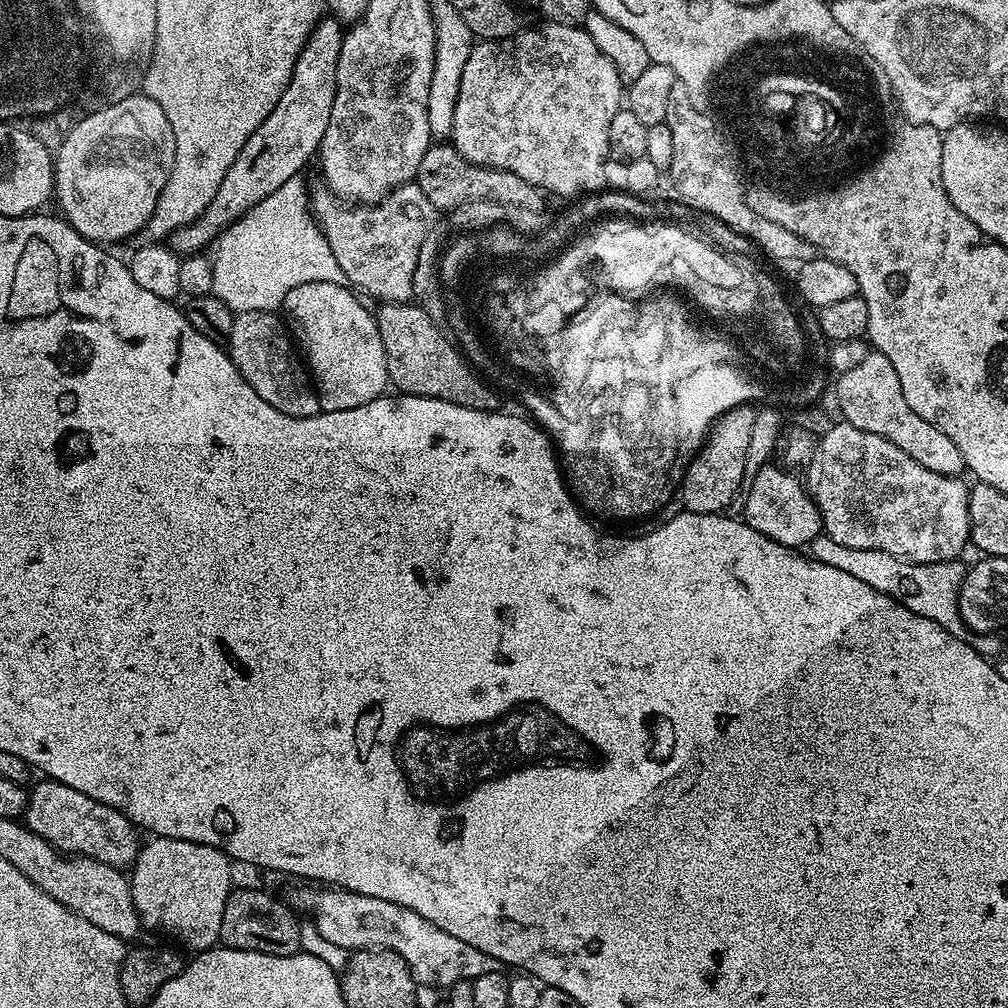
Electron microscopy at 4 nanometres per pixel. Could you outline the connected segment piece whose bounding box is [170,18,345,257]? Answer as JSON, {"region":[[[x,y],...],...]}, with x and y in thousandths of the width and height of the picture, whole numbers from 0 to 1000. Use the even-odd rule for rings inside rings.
{"region":[[[318,18],[314,20],[306,35],[305,42],[300,46],[296,58],[292,62],[292,69],[288,73],[288,81],[284,89],[280,89],[280,97],[276,97],[276,105],[268,109],[264,121],[244,137],[244,145],[236,149],[236,157],[228,161],[228,169],[224,169],[224,177],[220,177],[220,185],[216,185],[216,192],[204,204],[204,208],[192,220],[181,224],[169,235],[169,245],[180,255],[193,254],[203,249],[202,245],[209,243],[223,226],[234,218],[240,216],[250,205],[256,203],[260,197],[271,192],[276,185],[287,180],[288,177],[299,174],[306,162],[311,162],[312,156],[316,152],[317,142],[323,133],[323,125],[327,125],[327,109],[331,105],[333,92],[333,74],[335,73],[335,54],[339,50],[342,29],[338,21],[332,18]]]}

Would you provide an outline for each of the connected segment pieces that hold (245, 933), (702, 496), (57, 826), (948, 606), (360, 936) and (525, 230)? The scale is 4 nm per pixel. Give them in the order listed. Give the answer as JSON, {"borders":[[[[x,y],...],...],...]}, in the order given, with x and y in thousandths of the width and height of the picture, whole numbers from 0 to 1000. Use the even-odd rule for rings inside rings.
{"borders":[[[[231,880],[230,886],[224,891],[224,903],[220,903],[218,933],[221,939],[273,948],[291,948],[299,943],[299,914],[294,913],[295,906],[283,897],[258,881]]],[[[740,400],[726,405],[706,421],[693,447],[677,468],[679,477],[675,480],[675,496],[682,507],[714,510],[722,506],[730,491],[735,491],[740,480],[740,442],[744,442],[744,427],[751,412],[751,406],[745,400]]],[[[38,774],[31,779],[28,799],[22,811],[23,816],[34,827],[50,835],[59,845],[88,849],[90,853],[105,855],[120,863],[130,862],[141,840],[140,826],[131,814],[126,813],[117,804],[93,792],[85,792],[81,784],[73,784],[57,774]]],[[[816,530],[806,535],[804,551],[812,558],[819,558],[819,562],[827,562],[839,569],[844,569],[846,573],[859,577],[859,581],[867,581],[867,585],[892,595],[900,603],[907,605],[907,609],[931,617],[931,621],[945,627],[947,631],[957,630],[958,624],[950,601],[952,582],[958,566],[955,555],[949,554],[930,560],[908,560],[887,550],[879,550],[879,546],[850,546],[847,542],[831,542],[827,534]]],[[[332,879],[302,880],[306,881],[296,882],[289,896],[299,906],[310,908],[307,909],[308,916],[323,935],[331,935],[331,938],[346,942],[384,942],[395,946],[405,955],[414,977],[426,976],[429,980],[443,982],[459,972],[467,974],[478,966],[497,963],[494,950],[478,946],[478,942],[466,938],[466,935],[458,935],[458,931],[450,931],[450,927],[442,927],[442,923],[435,923],[431,915],[423,915],[419,907],[411,907],[411,903],[403,899]]],[[[430,142],[419,153],[411,182],[427,196],[434,210],[444,214],[453,222],[453,227],[468,228],[473,224],[494,221],[504,223],[519,232],[529,232],[541,227],[546,218],[546,209],[540,203],[541,191],[523,183],[514,173],[506,173],[497,167],[479,167],[467,163],[454,153],[447,142]]]]}

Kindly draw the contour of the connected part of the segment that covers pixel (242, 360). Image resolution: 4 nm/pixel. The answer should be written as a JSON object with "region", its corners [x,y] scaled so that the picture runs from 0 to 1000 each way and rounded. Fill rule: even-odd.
{"region":[[[273,309],[233,311],[224,348],[240,375],[248,383],[252,383],[252,391],[256,391],[260,399],[268,399],[272,407],[280,407],[280,411],[288,411],[292,415],[308,415],[318,409],[317,395],[311,378],[299,354],[292,348],[289,332]]]}

